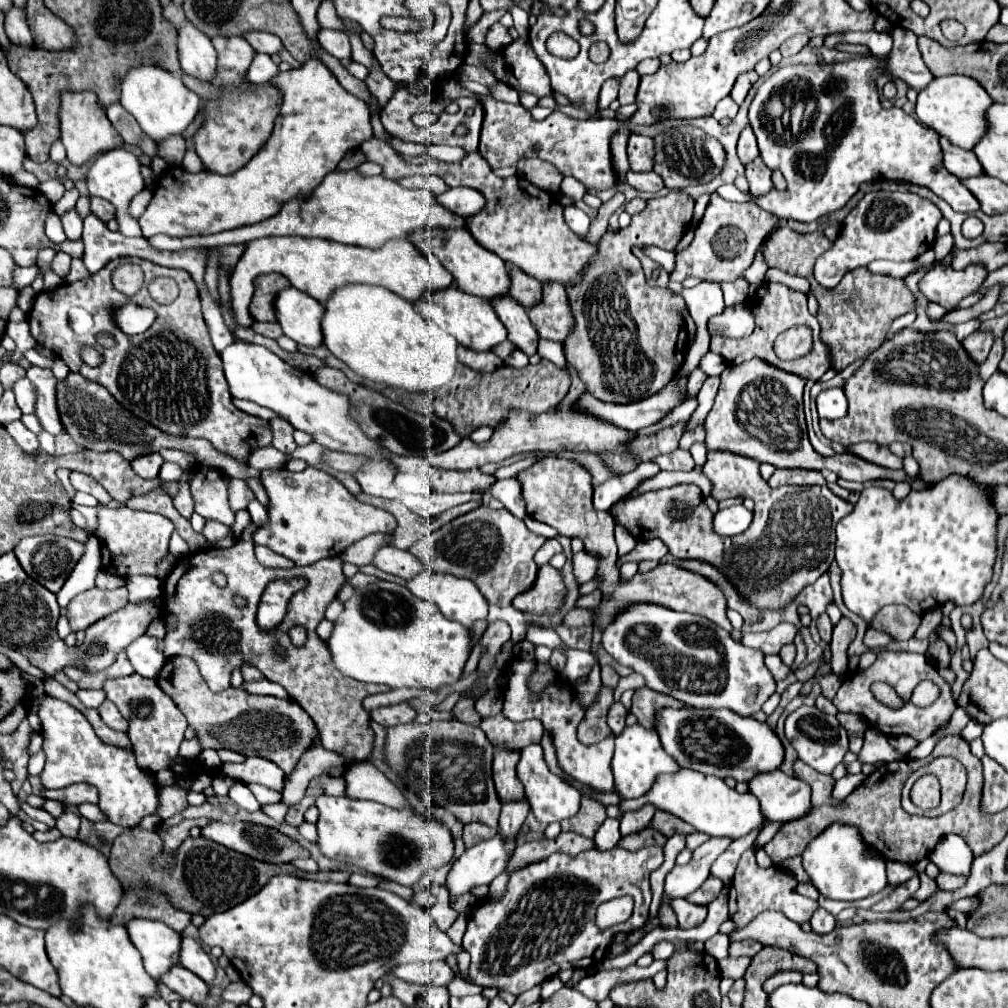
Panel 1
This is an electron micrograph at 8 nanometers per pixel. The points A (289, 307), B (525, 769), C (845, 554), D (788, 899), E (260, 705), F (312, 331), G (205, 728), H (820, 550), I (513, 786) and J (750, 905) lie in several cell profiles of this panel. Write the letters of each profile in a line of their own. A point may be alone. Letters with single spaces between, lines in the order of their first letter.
A F
B
C
D J
E G
H
I

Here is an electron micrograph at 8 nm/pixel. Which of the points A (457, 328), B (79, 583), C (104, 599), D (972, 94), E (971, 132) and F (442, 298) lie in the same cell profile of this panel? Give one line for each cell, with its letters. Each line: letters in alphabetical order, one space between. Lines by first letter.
A F
B
C
D E

